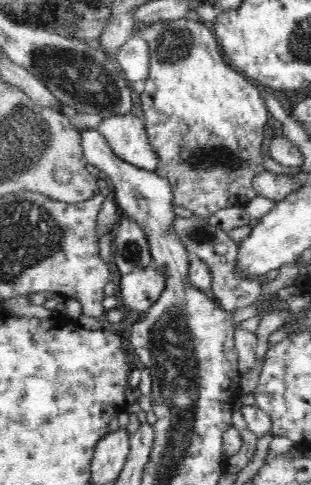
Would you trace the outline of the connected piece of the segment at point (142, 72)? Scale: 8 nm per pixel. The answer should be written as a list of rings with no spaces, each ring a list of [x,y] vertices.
[[[140,34],[130,35],[127,43],[120,47],[116,60],[129,82],[146,81],[149,74],[150,54],[148,43],[140,37]]]

